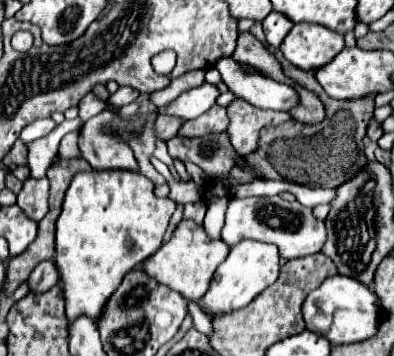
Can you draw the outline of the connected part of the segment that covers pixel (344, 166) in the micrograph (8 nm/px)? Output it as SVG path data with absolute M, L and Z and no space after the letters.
M255 22L251 26L251 34L257 40L261 40L261 44L265 44L265 48L271 54L275 54L275 58L283 66L285 76L299 82L307 90L317 92L317 96L321 98L325 106L327 116L319 124L303 124L297 120L289 120L279 126L265 126L259 134L259 148L251 152L249 156L245 156L247 164L255 168L259 178L267 178L267 180L287 180L287 182L295 182L303 186L313 186L313 188L337 188L345 184L351 176L361 172L369 162L363 152L365 150L363 138L365 138L367 122L373 118L375 96L369 94L369 96L355 98L355 100L335 100L327 96L327 92L317 82L315 78L317 70L305 72L305 70L299 70L297 66L291 66L291 62L283 58L279 48L273 48L271 44L265 42L261 22Z

